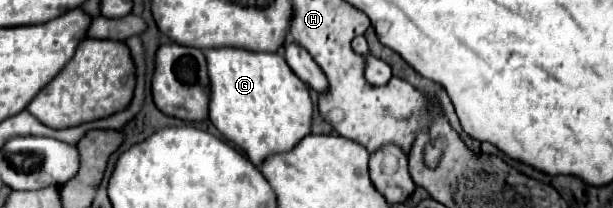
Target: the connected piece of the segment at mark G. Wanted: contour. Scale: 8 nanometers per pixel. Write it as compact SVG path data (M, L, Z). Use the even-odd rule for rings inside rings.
M205 48L201 52L205 52L211 82L209 120L227 140L237 144L253 164L261 164L261 160L273 152L291 150L303 136L311 132L313 102L307 86L295 76L279 52L251 52L243 48Z

